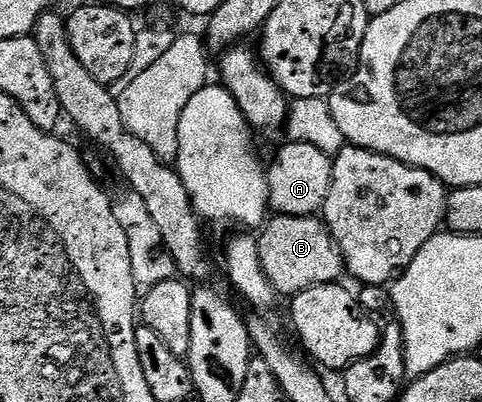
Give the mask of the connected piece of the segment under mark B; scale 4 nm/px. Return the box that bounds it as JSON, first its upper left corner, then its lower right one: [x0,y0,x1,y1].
[258,214,345,296]

